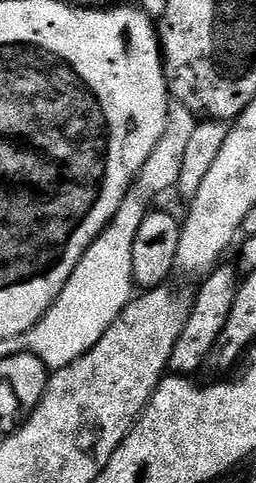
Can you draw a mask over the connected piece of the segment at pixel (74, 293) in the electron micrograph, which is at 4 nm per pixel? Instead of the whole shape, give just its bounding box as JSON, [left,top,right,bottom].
[17,100,227,371]

